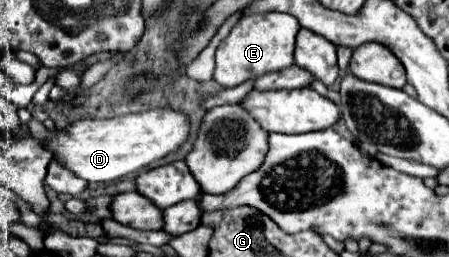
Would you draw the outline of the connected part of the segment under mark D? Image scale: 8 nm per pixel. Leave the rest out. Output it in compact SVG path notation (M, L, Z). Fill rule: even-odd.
M158 107L114 119L76 121L66 131L58 131L58 135L46 143L46 149L78 177L94 183L108 183L178 151L180 145L186 143L188 135L190 117L184 111Z

